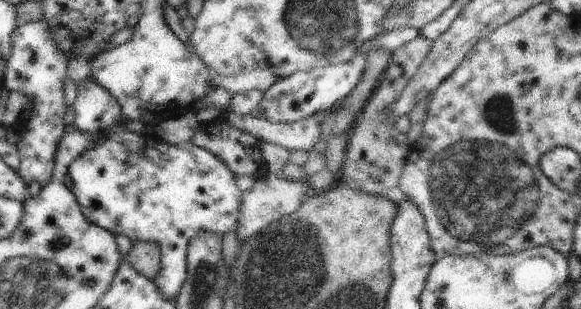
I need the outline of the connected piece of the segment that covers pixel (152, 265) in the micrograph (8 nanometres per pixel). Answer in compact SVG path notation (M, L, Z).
M136 241L125 259L134 271L138 271L147 279L154 280L161 273L162 253L158 243Z

